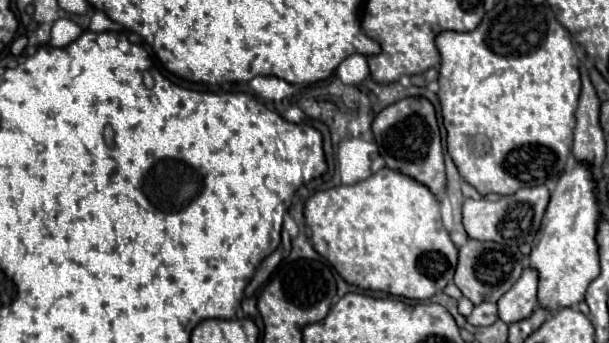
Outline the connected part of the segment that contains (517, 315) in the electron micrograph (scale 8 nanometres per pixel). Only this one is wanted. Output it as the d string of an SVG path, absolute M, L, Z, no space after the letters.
M526 268L520 280L498 300L498 316L510 324L528 318L538 308L538 272Z

